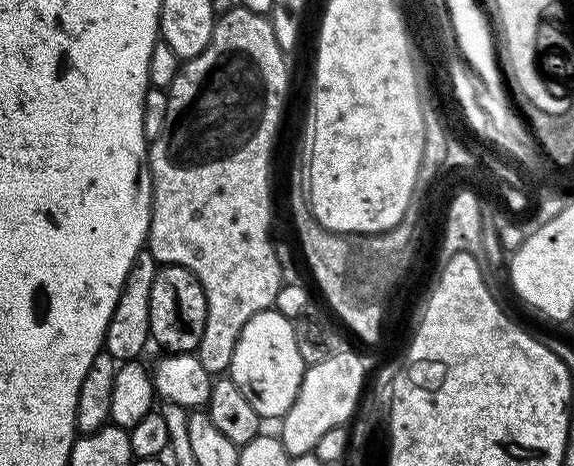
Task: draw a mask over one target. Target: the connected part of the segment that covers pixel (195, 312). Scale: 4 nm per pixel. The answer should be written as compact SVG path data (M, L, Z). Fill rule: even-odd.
M158 266L155 282L151 284L151 321L149 334L154 344L158 343L169 353L196 352L203 341L203 329L207 321L207 297L201 283L186 267Z

